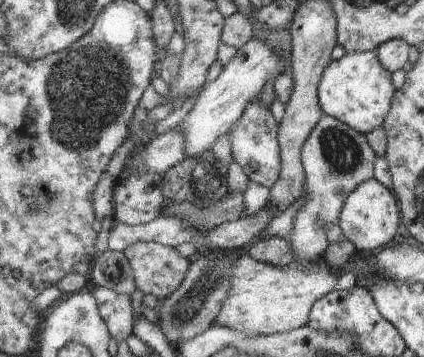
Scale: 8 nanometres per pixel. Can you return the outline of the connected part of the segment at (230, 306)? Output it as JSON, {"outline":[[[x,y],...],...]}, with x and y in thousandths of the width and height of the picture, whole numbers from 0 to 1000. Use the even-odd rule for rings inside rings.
{"outline":[[[561,709],[542,768],[547,773],[538,790],[538,824],[500,908],[575,930],[580,941],[632,941],[722,913],[736,849],[783,815],[795,784],[783,754],[759,737],[757,725],[722,745],[691,739],[651,751],[599,728],[578,709]]]}

